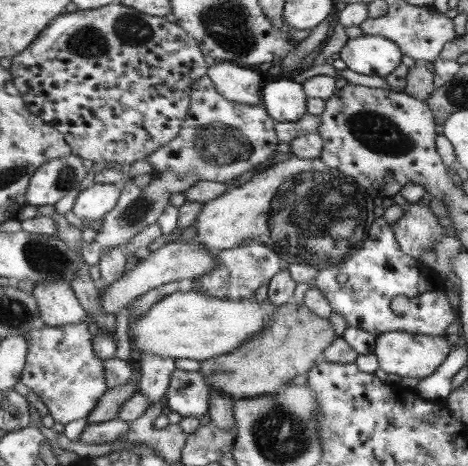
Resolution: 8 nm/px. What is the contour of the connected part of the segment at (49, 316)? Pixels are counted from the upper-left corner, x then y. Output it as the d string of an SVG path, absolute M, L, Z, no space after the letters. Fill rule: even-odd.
M65 279L39 281L33 294L38 300L42 320L49 326L72 325L90 318L72 285Z

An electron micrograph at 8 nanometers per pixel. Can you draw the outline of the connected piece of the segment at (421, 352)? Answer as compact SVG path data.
M403 331L381 333L375 337L373 353L378 360L379 370L396 374L401 378L423 378L433 374L435 369L448 357L452 348L447 344L444 336L437 335L412 335Z

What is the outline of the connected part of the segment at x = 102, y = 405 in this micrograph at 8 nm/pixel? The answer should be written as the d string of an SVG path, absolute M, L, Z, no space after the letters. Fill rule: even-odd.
M130 378L129 384L108 389L97 407L88 415L88 424L99 424L119 418L123 404L135 393L135 378Z

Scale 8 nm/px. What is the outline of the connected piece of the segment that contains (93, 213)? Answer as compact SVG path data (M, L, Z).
M95 183L91 188L80 192L76 198L72 212L83 220L97 225L120 202L122 186Z

